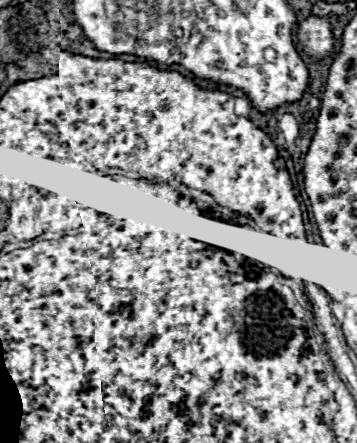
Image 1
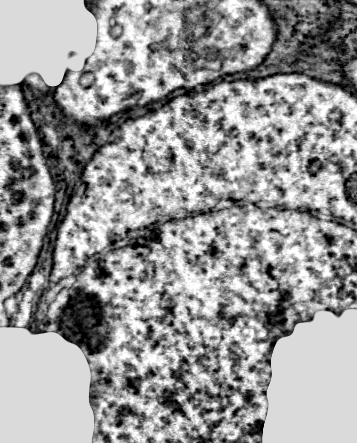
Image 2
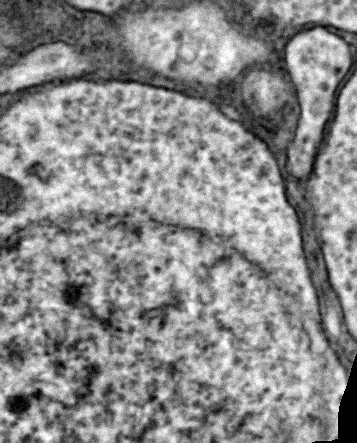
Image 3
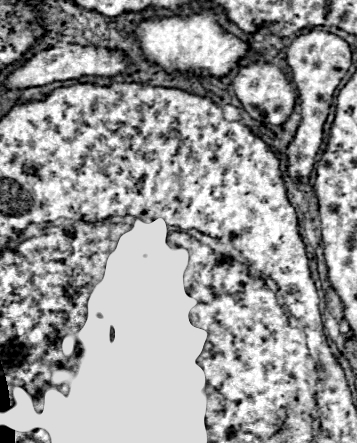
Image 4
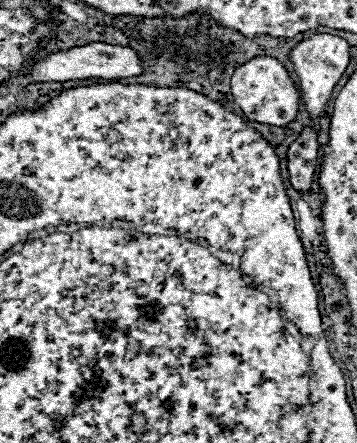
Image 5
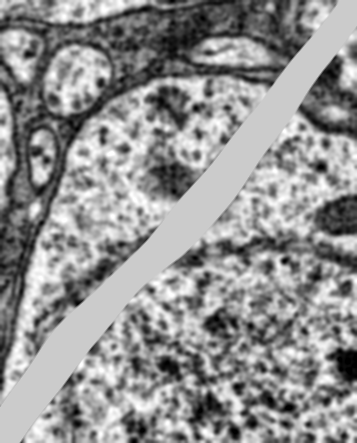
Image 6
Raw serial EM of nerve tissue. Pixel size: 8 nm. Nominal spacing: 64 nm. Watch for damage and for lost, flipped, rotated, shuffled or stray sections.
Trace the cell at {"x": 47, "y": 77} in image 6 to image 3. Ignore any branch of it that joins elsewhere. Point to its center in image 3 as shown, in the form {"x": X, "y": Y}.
{"x": 265, "y": 92}

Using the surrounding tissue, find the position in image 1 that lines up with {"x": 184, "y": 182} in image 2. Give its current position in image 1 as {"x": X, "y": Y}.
{"x": 173, "y": 154}

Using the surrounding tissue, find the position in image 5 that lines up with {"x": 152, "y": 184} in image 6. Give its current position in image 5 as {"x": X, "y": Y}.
{"x": 192, "y": 193}

